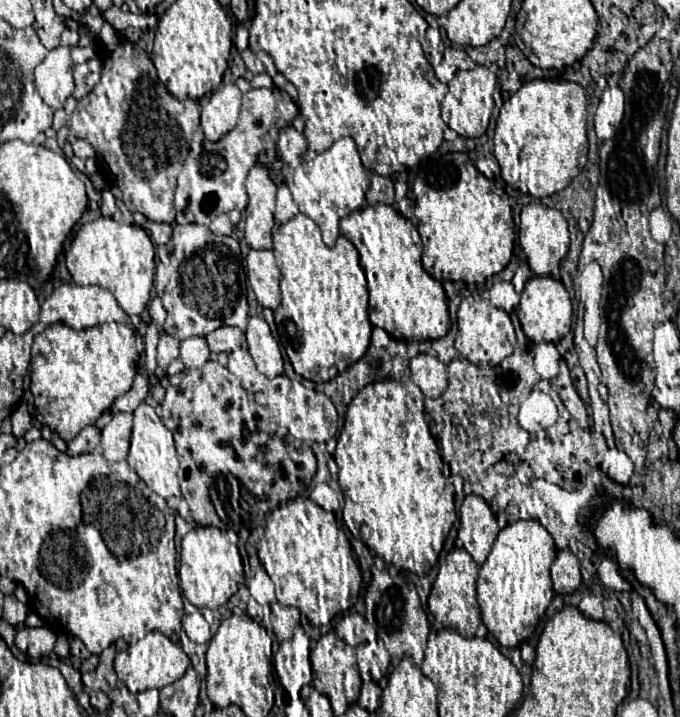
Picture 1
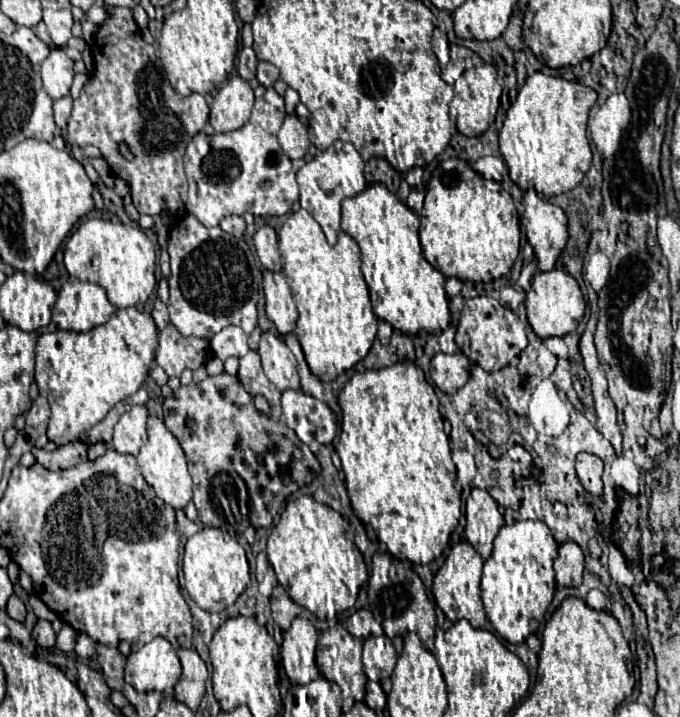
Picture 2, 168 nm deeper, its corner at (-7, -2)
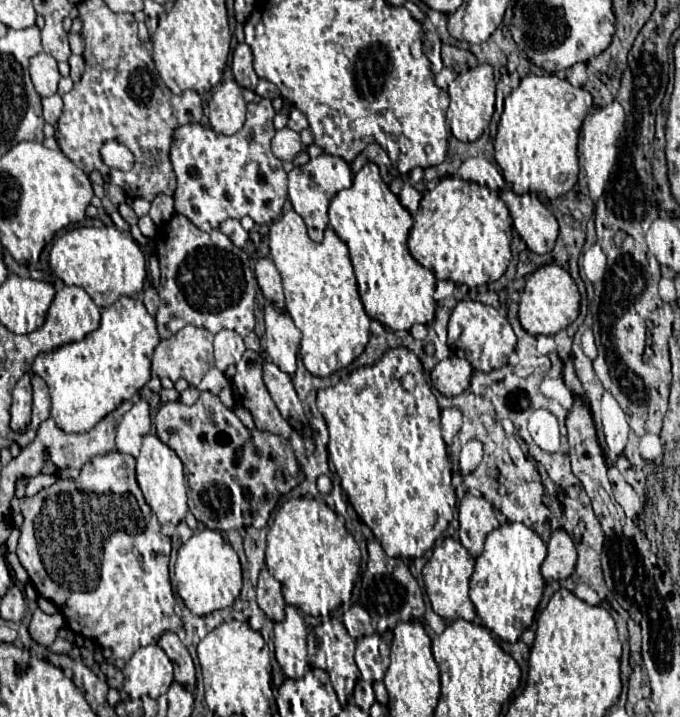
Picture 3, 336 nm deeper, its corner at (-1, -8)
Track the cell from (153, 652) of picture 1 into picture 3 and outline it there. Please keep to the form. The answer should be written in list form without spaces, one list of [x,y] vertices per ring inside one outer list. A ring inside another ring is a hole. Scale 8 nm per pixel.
[[[151,644],[139,648],[131,656],[127,666],[123,668],[123,676],[123,690],[129,694],[129,698],[159,698],[173,682],[173,666],[161,648],[157,644]]]

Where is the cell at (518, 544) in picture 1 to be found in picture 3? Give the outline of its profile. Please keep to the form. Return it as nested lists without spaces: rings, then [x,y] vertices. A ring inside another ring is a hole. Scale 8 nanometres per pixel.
[[[513,522],[487,534],[485,550],[479,554],[469,584],[469,596],[483,626],[505,642],[517,642],[535,618],[545,580],[539,572],[547,556],[545,542],[525,524]]]

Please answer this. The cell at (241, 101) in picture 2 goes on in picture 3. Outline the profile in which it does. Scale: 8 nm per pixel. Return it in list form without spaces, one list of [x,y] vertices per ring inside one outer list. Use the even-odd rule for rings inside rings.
[[[223,80],[211,100],[209,100],[209,120],[211,120],[211,128],[215,132],[221,132],[221,134],[235,134],[243,128],[245,124],[245,110],[247,110],[247,104],[243,100],[243,88],[235,82],[235,80]]]

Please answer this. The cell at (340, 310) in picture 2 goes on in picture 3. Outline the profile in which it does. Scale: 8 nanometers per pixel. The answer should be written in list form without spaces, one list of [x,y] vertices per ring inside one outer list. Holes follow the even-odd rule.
[[[289,210],[269,228],[269,252],[281,274],[287,312],[303,334],[301,358],[305,368],[323,378],[349,366],[369,342],[371,318],[361,304],[347,246],[333,228],[325,230],[323,242],[313,242],[307,236],[303,218],[295,210]]]

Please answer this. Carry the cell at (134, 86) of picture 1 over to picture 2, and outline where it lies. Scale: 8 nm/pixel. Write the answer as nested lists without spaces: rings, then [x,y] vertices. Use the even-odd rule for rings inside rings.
[[[107,6],[109,18],[99,26],[99,32],[93,40],[93,60],[95,72],[91,80],[83,86],[79,98],[73,102],[73,112],[67,126],[67,142],[85,148],[85,144],[93,144],[101,150],[105,162],[109,164],[113,176],[123,178],[131,188],[131,198],[139,214],[159,216],[169,210],[179,214],[185,204],[187,194],[187,176],[183,170],[185,148],[195,134],[199,134],[209,120],[209,106],[201,94],[179,96],[169,84],[165,70],[155,56],[155,48],[141,40],[141,32],[133,20],[133,12],[129,8],[111,8]],[[125,144],[133,158],[125,158],[119,152],[119,146]]]

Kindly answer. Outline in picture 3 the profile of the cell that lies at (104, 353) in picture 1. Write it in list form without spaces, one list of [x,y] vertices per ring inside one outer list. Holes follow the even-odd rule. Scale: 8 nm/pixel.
[[[123,296],[103,308],[101,326],[95,332],[81,342],[39,354],[33,362],[33,372],[49,386],[53,400],[51,418],[65,432],[89,432],[103,416],[111,414],[121,402],[131,400],[149,382],[151,356],[159,342],[157,322],[141,300]]]

